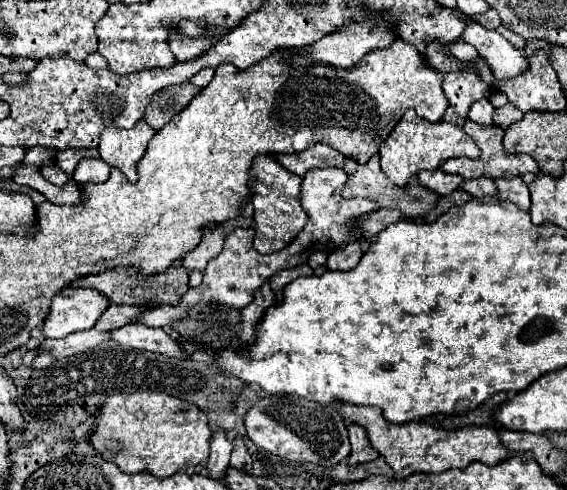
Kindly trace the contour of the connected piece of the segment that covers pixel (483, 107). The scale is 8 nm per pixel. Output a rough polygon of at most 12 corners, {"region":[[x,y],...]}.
{"region":[[487,98],[469,106],[467,118],[491,126],[493,104]]}

